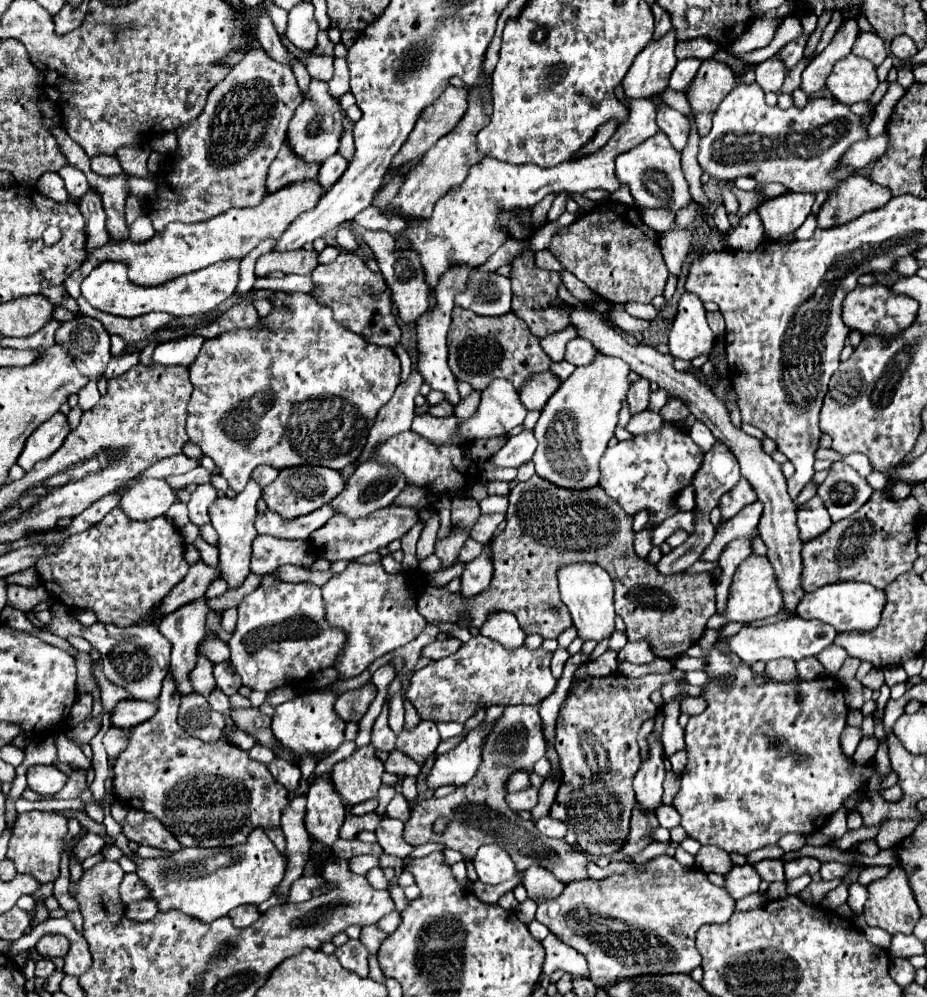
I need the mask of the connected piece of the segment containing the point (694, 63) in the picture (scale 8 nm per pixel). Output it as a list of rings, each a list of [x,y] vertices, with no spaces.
[[[686,58],[686,60],[680,60],[676,64],[676,68],[672,70],[672,76],[670,76],[670,88],[674,90],[680,90],[680,92],[686,92],[692,76],[696,76],[698,68],[700,68],[702,60],[698,58]]]

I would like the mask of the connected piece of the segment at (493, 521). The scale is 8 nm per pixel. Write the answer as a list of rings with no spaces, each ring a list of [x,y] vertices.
[[[498,512],[498,514],[486,514],[486,516],[480,516],[478,522],[474,524],[474,528],[470,530],[470,538],[478,540],[480,544],[488,544],[498,528],[498,524],[506,518],[504,512]]]

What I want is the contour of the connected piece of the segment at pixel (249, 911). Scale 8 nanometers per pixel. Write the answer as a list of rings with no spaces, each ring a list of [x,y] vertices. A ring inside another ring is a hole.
[[[248,904],[244,908],[234,908],[228,916],[232,918],[232,924],[236,928],[248,928],[248,926],[252,926],[260,918],[260,912],[258,912],[256,906],[250,906]]]

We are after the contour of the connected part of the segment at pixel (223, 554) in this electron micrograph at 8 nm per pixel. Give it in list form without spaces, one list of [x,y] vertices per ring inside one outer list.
[[[250,480],[246,490],[240,492],[234,500],[230,498],[216,498],[212,502],[212,506],[208,508],[210,518],[212,518],[212,526],[214,530],[220,534],[220,576],[224,576],[224,580],[228,580],[228,588],[236,588],[244,582],[244,578],[250,574],[250,554],[252,554],[252,540],[256,538],[256,528],[254,528],[254,520],[256,520],[256,504],[262,498],[262,488],[258,486],[258,482]]]

